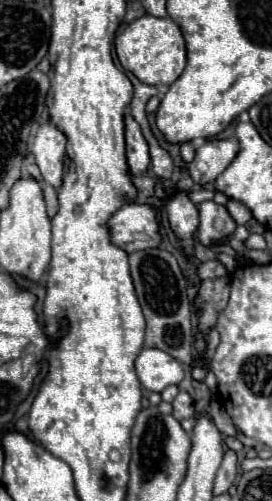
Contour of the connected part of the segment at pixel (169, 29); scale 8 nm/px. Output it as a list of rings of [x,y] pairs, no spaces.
[[[141,16],[133,20],[117,38],[115,38],[115,52],[121,66],[133,72],[145,84],[173,84],[185,68],[187,48],[179,26],[169,18],[155,18],[155,16]]]

